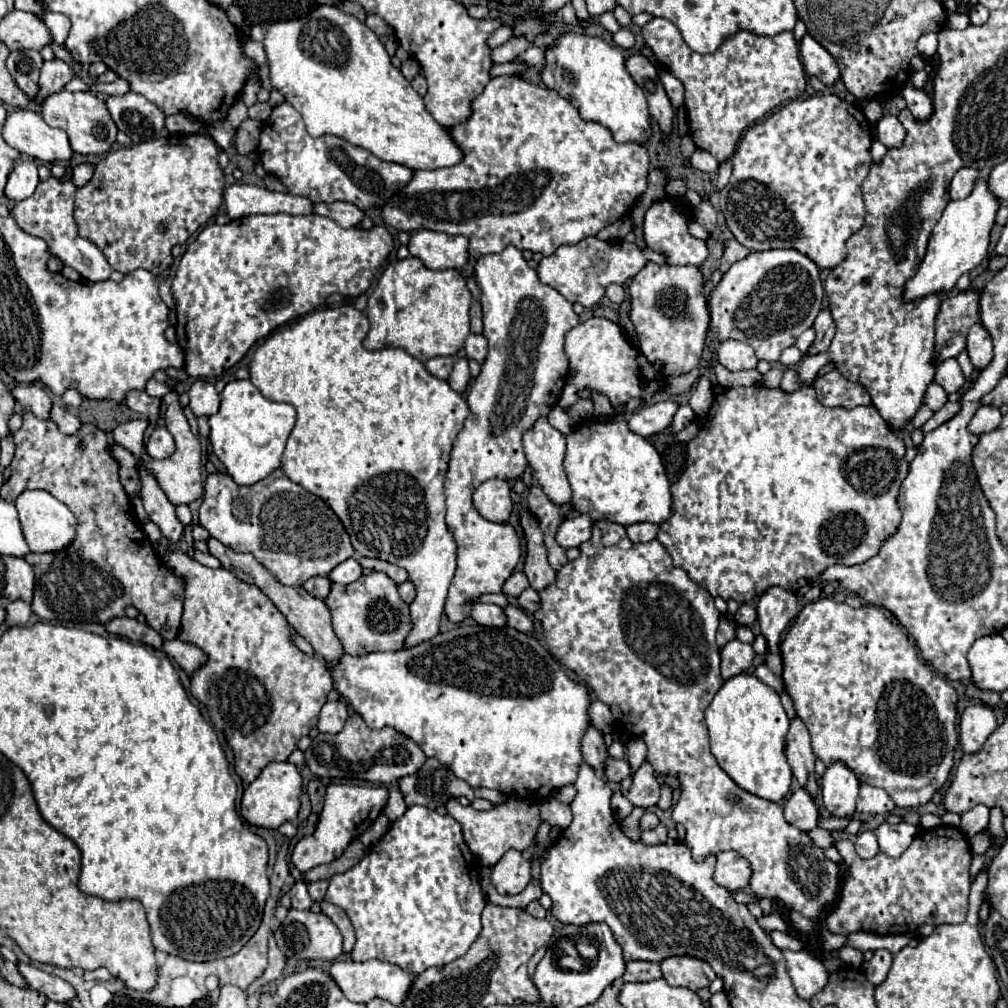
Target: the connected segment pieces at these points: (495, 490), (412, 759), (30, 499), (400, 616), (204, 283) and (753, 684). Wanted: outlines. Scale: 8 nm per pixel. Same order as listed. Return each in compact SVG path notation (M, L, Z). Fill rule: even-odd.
M489 479L475 489L473 505L479 511L479 515L485 517L487 521L503 523L503 521L507 521L507 517L511 515L511 509L513 509L509 493L511 493L511 489L509 489L507 481Z
M355 713L349 715L345 727L341 733L329 735L319 733L311 747L305 751L305 763L317 777L329 777L329 779L361 779L375 785L389 785L399 781L405 775L415 773L425 763L425 753L417 743L413 743L409 737L395 729L379 729L373 731L357 717Z
M41 489L23 491L17 497L15 507L19 511L19 521L21 521L25 541L27 541L27 545L33 553L63 551L75 541L75 537L77 537L77 519L71 513L71 509L65 503L61 503L59 499L55 499L51 493L41 491Z
M385 573L361 575L349 585L333 583L325 603L333 615L335 635L347 653L369 653L373 649L397 651L405 645L405 639L413 629L409 605L399 597L397 585Z
M273 213L269 217L243 217L241 221L231 221L227 225L207 225L199 233L199 237L193 243L189 243L183 259L177 265L175 279L173 279L173 285L171 285L171 293L173 293L175 301L177 301L177 325L175 325L177 345L185 353L185 371L195 379L219 377L223 371L227 371L237 361L241 361L243 355L249 351L249 347L253 343L257 343L259 339L267 337L271 331L275 331L275 327L281 327L281 325L297 319L301 315L307 315L307 313L315 311L321 303L325 303L325 299L329 295L339 293L343 297L353 297L353 299L363 295L371 287L373 277L381 269L381 265L387 259L387 255L391 253L391 249L393 249L393 237L387 231L387 227L383 227L383 225L373 227L371 231L365 231L361 227L343 229L333 219L327 219L327 217L321 217L321 215L315 215L315 213L309 215L309 217L293 217L293 215L287 215L287 213Z
M741 673L723 683L705 717L711 735L711 753L721 769L741 789L769 801L781 801L791 787L793 775L785 755L789 719L779 695L755 675Z

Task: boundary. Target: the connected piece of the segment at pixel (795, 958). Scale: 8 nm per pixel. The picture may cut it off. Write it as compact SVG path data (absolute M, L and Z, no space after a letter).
M783 951L783 955L787 959L787 971L789 971L789 977L793 979L797 995L809 1001L827 983L827 971L821 959L817 959L809 951L797 951L797 953Z

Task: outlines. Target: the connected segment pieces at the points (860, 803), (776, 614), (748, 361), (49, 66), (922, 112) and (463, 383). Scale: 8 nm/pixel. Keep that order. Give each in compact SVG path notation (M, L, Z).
M861 783L859 787L859 799L857 799L857 811L865 811L865 813L891 813L895 809L895 803L891 801L891 797L873 785Z
M769 589L761 595L757 619L761 625L761 635L767 639L767 653L781 651L781 635L797 611L795 595L785 593L785 589Z
M735 339L723 341L717 353L719 353L719 363L723 367L727 367L729 371L755 369L757 363L759 363L755 351L749 345L741 343L741 341L735 341Z
M59 59L53 61L45 61L41 67L41 77L39 77L39 85L41 85L41 97L37 97L37 103L41 103L49 93L61 91L63 85L67 81L71 81L75 73L69 69L69 65L65 65Z
M911 83L905 85L899 95L905 99L907 109L913 113L913 117L917 117L917 119L927 119L927 117L933 113L933 103L931 103L931 99L925 95L925 91L913 87Z
M457 359L455 367L453 367L453 373L449 375L447 383L451 385L451 389L453 389L453 391L463 393L463 391L467 389L469 381L471 381L471 375L469 375L469 365L467 365L467 359Z

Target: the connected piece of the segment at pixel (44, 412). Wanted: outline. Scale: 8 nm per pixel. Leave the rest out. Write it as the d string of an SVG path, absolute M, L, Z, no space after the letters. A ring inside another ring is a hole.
M19 383L11 389L13 397L21 403L23 409L31 411L39 419L49 419L49 409L51 409L51 399L47 391L41 385L35 383Z

